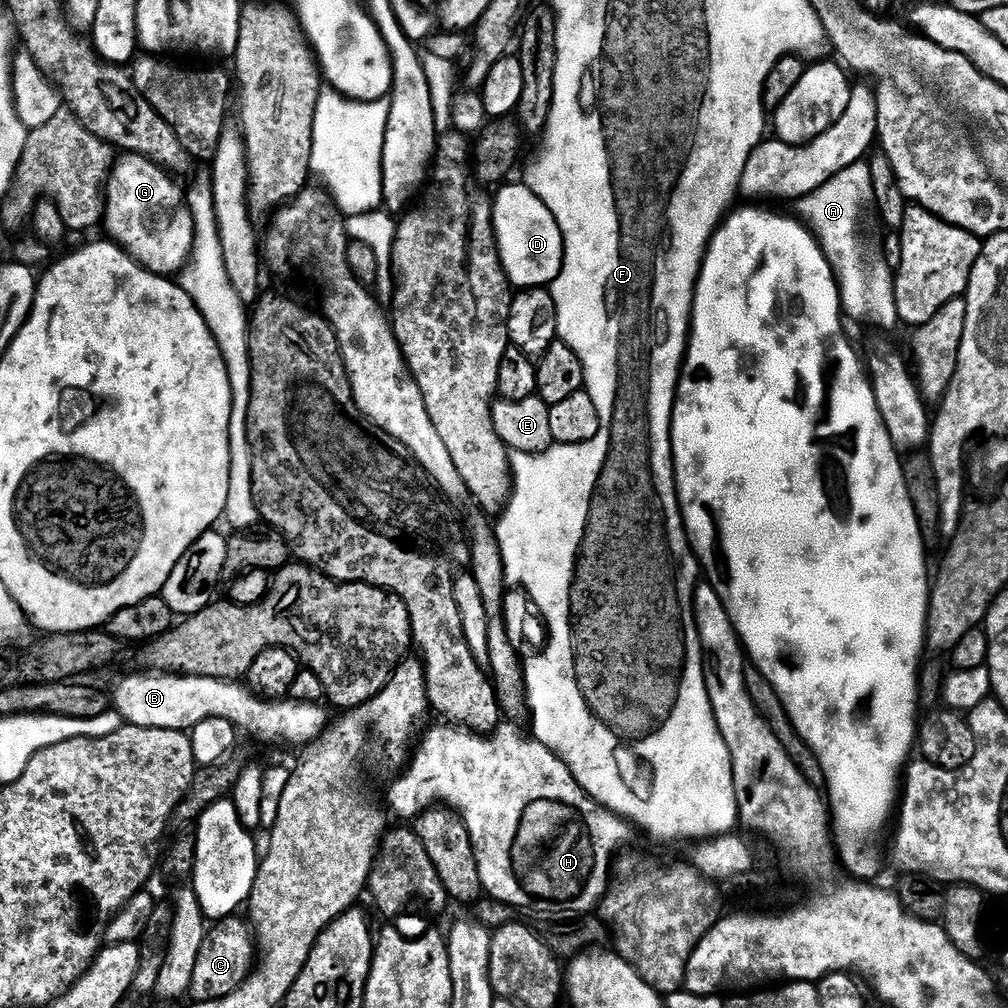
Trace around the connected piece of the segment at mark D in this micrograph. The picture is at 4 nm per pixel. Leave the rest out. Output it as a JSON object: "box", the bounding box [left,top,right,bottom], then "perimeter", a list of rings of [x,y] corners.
{"box":[492,182,564,290],"perimeter":[[[508,182],[503,185],[499,189],[500,192],[497,196],[494,196],[492,200],[492,225],[494,226],[494,230],[496,231],[496,245],[498,246],[498,250],[500,251],[500,261],[502,262],[502,266],[504,267],[504,273],[508,275],[509,284],[515,286],[517,289],[523,290],[525,288],[543,288],[545,286],[551,285],[552,281],[558,278],[558,274],[562,270],[562,262],[564,261],[564,235],[562,234],[562,230],[558,226],[558,222],[554,218],[554,214],[552,211],[548,209],[547,204],[542,202],[542,198],[540,196],[535,196],[532,192],[531,187],[527,183],[524,184],[512,184],[513,182]]]}

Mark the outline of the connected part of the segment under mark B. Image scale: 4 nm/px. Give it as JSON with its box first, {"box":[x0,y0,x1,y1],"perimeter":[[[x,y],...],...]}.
{"box":[110,670,328,746],"perimeter":[[[139,670],[133,676],[124,676],[116,684],[116,689],[111,689],[110,700],[114,705],[115,711],[119,712],[120,719],[125,725],[133,724],[139,728],[169,728],[170,730],[191,730],[194,726],[198,726],[198,722],[206,722],[206,718],[222,718],[223,720],[230,720],[232,725],[241,733],[249,732],[252,736],[257,736],[260,740],[281,740],[284,744],[302,744],[308,746],[318,737],[324,734],[327,729],[328,722],[326,722],[326,712],[323,705],[319,703],[299,702],[290,698],[281,700],[265,698],[263,695],[257,694],[251,687],[243,688],[243,683],[233,682],[230,680],[219,680],[218,678],[206,678],[205,676],[187,676],[178,672],[157,671],[157,670]]]}

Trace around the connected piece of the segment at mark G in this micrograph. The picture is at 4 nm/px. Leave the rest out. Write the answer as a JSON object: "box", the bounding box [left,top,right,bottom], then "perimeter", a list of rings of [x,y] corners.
{"box":[102,154,192,277],"perimeter":[[[133,154],[121,155],[106,181],[106,203],[102,228],[115,243],[119,244],[132,259],[159,276],[175,277],[187,264],[192,255],[190,238],[168,238],[170,244],[158,234],[162,228],[152,220],[152,216],[162,206],[181,204],[182,192],[172,185],[173,177],[159,164],[148,160],[146,156]]]}

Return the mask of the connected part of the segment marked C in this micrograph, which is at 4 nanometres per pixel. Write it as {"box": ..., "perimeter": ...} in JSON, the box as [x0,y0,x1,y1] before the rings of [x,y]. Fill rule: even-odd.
{"box":[190,918,258,1005],"perimeter":[[[229,918],[213,923],[207,929],[201,950],[198,951],[198,960],[195,963],[190,989],[193,1001],[199,1005],[202,1002],[221,1000],[234,990],[238,990],[251,976],[257,956],[258,944],[247,919]]]}

